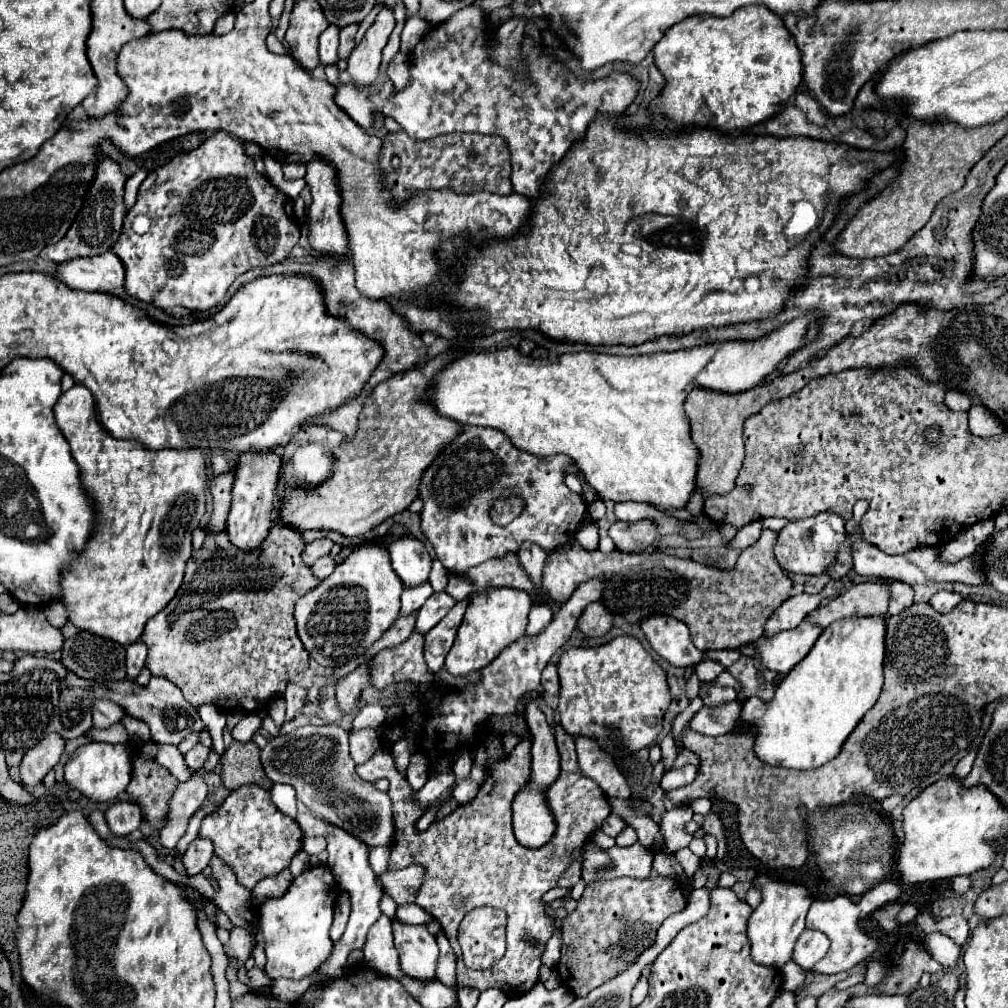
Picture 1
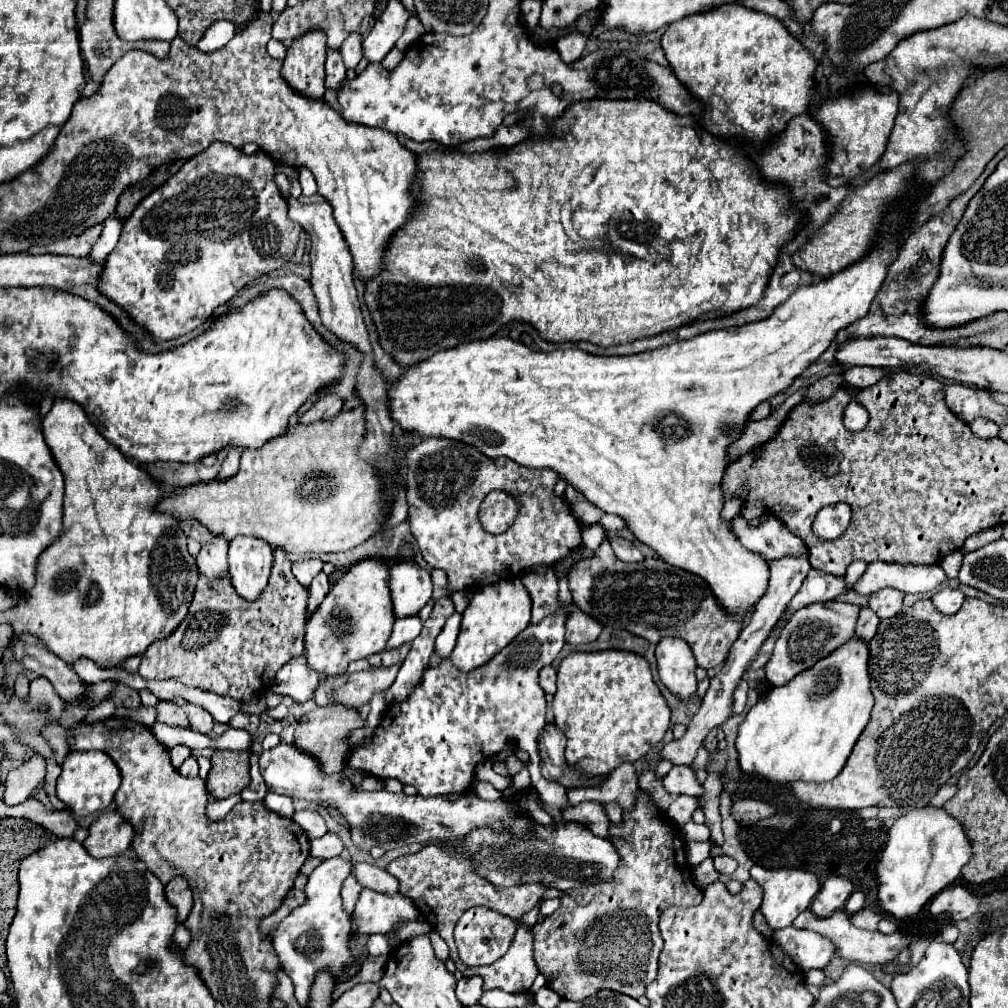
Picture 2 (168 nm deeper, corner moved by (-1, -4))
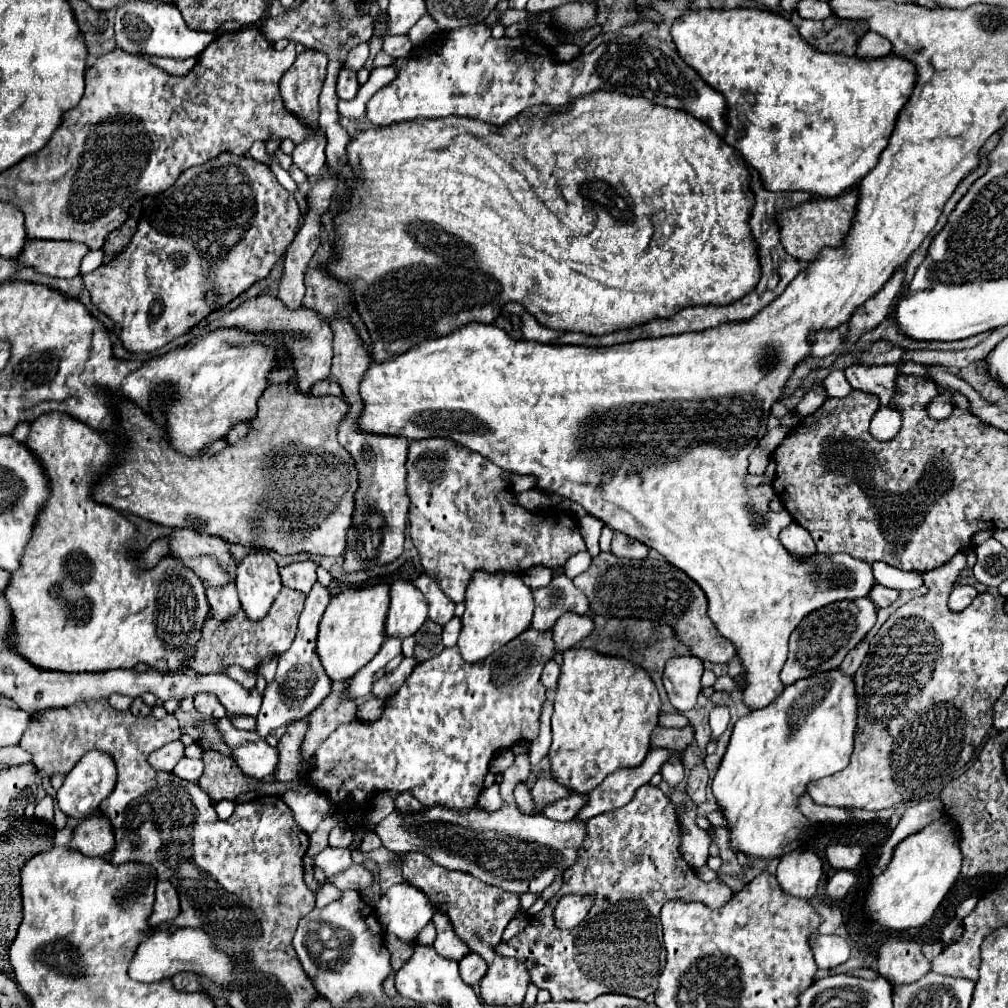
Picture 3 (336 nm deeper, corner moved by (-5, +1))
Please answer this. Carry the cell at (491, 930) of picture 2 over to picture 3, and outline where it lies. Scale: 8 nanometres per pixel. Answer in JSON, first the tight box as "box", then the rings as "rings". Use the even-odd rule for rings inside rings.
{"box":[495,787,733,1001],"rings":[[[639,787],[635,797],[625,807],[601,813],[587,821],[587,839],[577,853],[577,861],[565,869],[561,891],[547,901],[543,911],[529,919],[527,927],[519,935],[515,935],[509,943],[499,943],[495,953],[521,961],[529,969],[531,983],[537,985],[537,989],[547,989],[551,1001],[591,1001],[603,993],[621,993],[645,999],[657,991],[659,975],[665,967],[665,945],[659,921],[661,907],[671,899],[681,899],[689,903],[699,901],[707,907],[719,909],[733,895],[733,891],[721,879],[711,883],[701,881],[693,867],[689,867],[681,857],[679,843],[681,829],[669,797],[663,795],[659,787]],[[567,893],[597,893],[597,903],[581,925],[569,931],[561,931],[553,921],[553,909],[561,895]]]}

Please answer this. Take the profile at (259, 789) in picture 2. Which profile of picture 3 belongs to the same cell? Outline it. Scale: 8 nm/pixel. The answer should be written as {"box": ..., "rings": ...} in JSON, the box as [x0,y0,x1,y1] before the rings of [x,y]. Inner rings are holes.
{"box":[257,583,331,737],"rings":[[[315,583],[311,593],[305,599],[305,609],[299,617],[295,641],[289,647],[289,651],[285,651],[279,657],[279,667],[277,667],[275,679],[271,683],[267,683],[267,687],[263,691],[263,705],[257,715],[257,733],[261,737],[267,737],[271,731],[275,731],[281,725],[289,725],[293,721],[309,717],[313,713],[313,709],[317,709],[317,705],[321,705],[321,701],[331,693],[331,679],[323,671],[323,665],[317,657],[317,649],[315,649],[319,621],[327,609],[327,605],[329,605],[327,587]]]}

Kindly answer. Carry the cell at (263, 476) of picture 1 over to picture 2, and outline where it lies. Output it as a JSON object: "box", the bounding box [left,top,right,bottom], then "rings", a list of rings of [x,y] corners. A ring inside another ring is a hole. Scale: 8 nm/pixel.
{"box":[229,536,273,600],"rings":[[[245,536],[229,542],[229,574],[233,588],[245,600],[255,600],[267,586],[273,566],[273,548]]]}

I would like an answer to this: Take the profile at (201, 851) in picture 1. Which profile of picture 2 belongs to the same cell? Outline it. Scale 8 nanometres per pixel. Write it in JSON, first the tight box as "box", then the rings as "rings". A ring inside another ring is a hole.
{"box":[165,874,193,922],"rings":[[[179,874],[175,876],[167,886],[165,886],[165,894],[167,900],[177,908],[179,922],[185,922],[185,918],[189,916],[189,910],[193,908],[193,890],[189,886],[189,882]]]}

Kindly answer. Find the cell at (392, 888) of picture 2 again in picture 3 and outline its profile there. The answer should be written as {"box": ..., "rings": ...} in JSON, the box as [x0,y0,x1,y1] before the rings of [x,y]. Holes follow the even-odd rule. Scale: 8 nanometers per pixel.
{"box":[329,863,373,891],"rings":[[[353,863],[349,869],[337,873],[337,877],[331,877],[329,883],[333,883],[337,889],[345,891],[345,889],[355,889],[355,891],[363,891],[365,887],[369,887],[373,883],[373,875],[371,871],[367,871],[363,865]]]}

